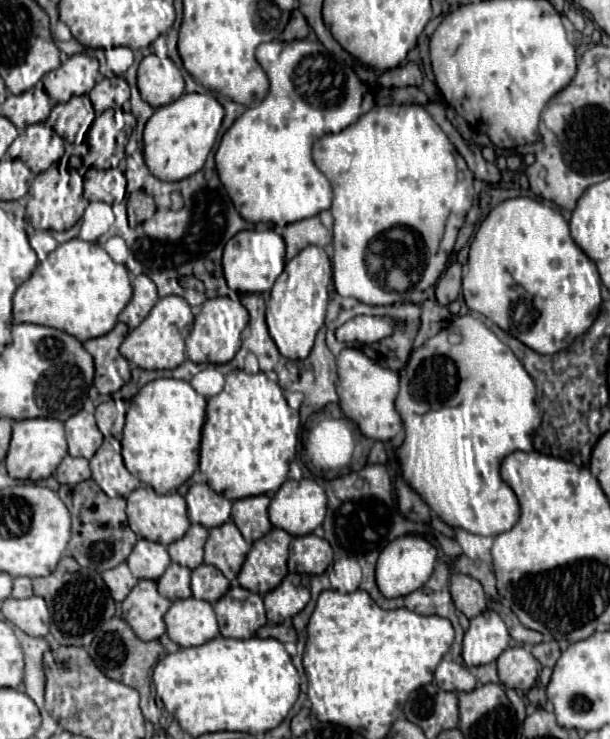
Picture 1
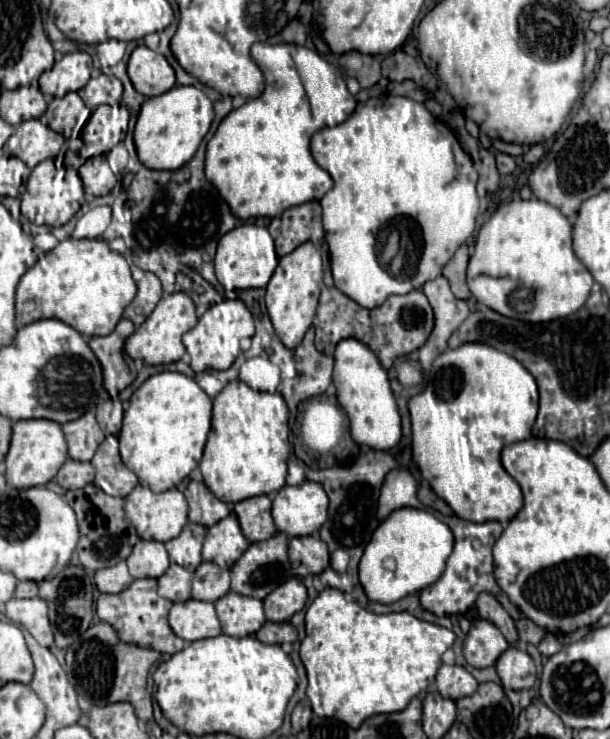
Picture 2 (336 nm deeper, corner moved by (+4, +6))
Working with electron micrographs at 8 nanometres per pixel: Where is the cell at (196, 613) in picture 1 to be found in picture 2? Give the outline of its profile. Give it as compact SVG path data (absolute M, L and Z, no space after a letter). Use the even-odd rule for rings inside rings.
M193 598L173 604L169 612L169 626L179 638L187 642L221 634L215 606L211 602L201 602Z

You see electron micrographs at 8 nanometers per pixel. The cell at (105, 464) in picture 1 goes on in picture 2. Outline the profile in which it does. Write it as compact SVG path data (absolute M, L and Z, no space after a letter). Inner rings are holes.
M107 434L91 464L95 468L93 484L109 496L125 498L137 486L137 476L121 462L119 442L113 434Z

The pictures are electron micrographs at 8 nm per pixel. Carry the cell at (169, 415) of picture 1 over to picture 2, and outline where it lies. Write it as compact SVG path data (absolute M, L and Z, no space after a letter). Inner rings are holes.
M161 372L147 378L133 392L118 435L123 464L153 492L177 486L201 460L211 430L211 408L211 398L181 372Z

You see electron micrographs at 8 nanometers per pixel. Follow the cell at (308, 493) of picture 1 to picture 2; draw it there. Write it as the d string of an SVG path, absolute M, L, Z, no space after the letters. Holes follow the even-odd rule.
M305 480L299 486L283 486L273 500L273 520L287 536L315 534L327 520L329 498L321 484Z

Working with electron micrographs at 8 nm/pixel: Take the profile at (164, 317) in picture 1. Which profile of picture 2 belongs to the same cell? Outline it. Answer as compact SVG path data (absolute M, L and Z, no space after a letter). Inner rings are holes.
M175 292L175 294L163 296L159 300L157 308L153 310L153 314L135 330L135 334L131 334L125 340L125 352L133 360L143 360L145 364L153 364L153 366L177 362L185 354L185 346L181 342L181 336L185 332L189 332L195 324L197 324L195 304L185 292Z

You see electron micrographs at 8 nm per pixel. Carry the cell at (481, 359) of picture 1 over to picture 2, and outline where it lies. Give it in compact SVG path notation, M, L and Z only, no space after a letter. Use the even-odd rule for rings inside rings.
M463 344L457 350L445 350L433 362L429 380L433 386L413 396L408 403L413 424L413 460L417 462L421 476L459 518L469 522L497 520L507 524L523 506L523 494L519 484L501 466L501 450L507 442L519 442L531 436L539 403L535 378L523 368L521 362L505 352L499 352L487 344Z

